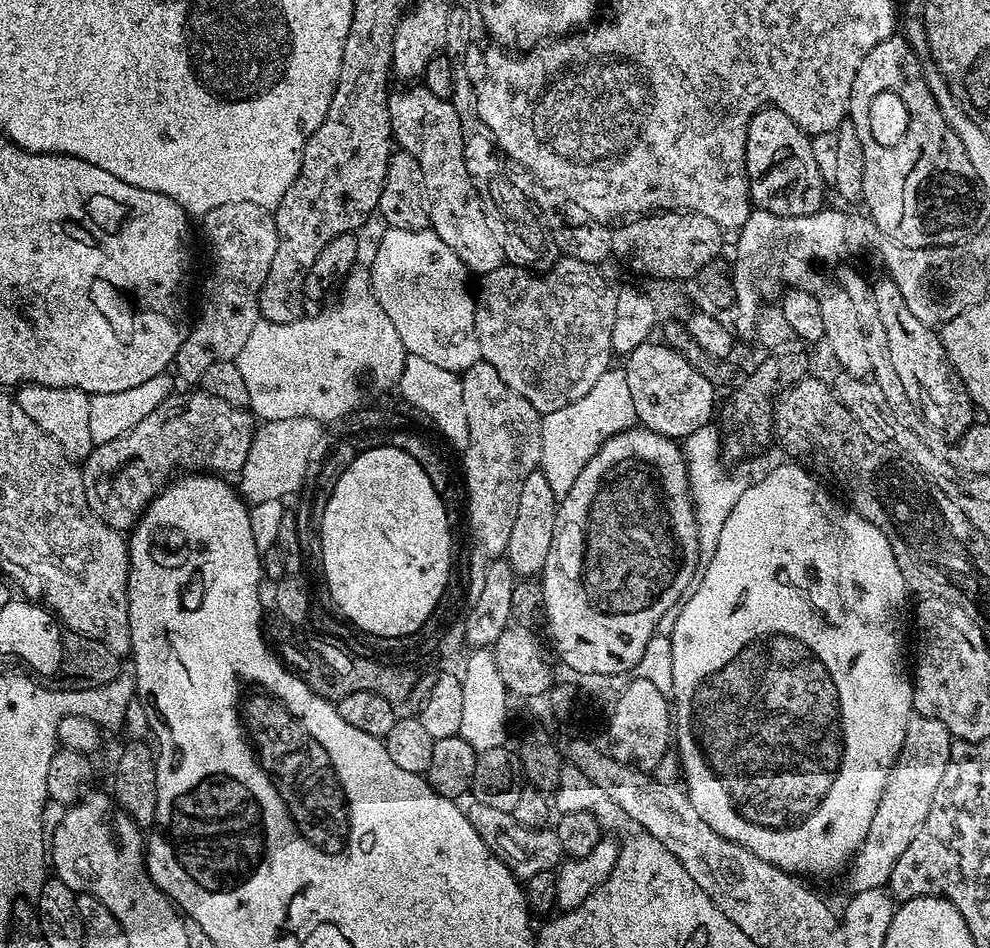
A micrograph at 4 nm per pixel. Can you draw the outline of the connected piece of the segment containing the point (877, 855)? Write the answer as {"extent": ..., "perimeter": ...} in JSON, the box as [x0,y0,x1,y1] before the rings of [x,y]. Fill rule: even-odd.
{"extent":[846,714,954,893],"perimeter":[[[915,714],[908,717],[904,745],[900,747],[896,763],[888,773],[888,784],[874,814],[872,828],[862,847],[852,857],[846,872],[853,893],[874,887],[883,888],[888,884],[887,880],[893,879],[892,871],[898,858],[906,854],[906,846],[914,842],[918,830],[922,830],[922,822],[926,822],[926,814],[930,814],[930,802],[934,802],[934,790],[938,790],[938,782],[942,782],[953,743],[954,738],[942,722]]]}

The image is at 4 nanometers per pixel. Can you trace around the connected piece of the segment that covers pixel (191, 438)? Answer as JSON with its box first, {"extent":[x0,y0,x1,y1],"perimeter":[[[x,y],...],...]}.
{"extent":[83,390,258,529],"perimeter":[[[203,390],[195,391],[177,391],[167,396],[162,406],[158,406],[158,410],[153,410],[151,414],[146,414],[146,418],[138,422],[138,426],[126,430],[126,434],[113,438],[110,442],[95,445],[88,458],[83,461],[86,502],[90,502],[90,510],[101,513],[112,528],[131,529],[143,516],[149,502],[159,494],[165,484],[169,483],[170,477],[181,470],[203,470],[208,474],[236,474],[243,468],[250,454],[250,446],[254,442],[254,434],[258,427],[257,417],[253,416],[248,408],[230,406],[230,402],[214,398],[214,394]]]}

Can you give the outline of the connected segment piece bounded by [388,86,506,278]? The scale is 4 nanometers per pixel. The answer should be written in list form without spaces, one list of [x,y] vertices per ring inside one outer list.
[[[422,86],[412,87],[416,88],[404,93],[393,91],[388,97],[388,113],[395,143],[403,151],[409,152],[418,166],[422,166],[422,182],[428,197],[428,219],[432,231],[442,238],[442,242],[446,242],[446,246],[453,248],[469,273],[476,275],[477,272],[477,277],[483,278],[490,270],[498,270],[506,261],[466,170],[458,110],[454,110],[451,99],[438,98],[438,94],[430,94],[430,90]]]

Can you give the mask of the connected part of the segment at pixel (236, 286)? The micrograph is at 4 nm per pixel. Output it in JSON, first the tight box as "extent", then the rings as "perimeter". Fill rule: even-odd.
{"extent":[173,202,278,384],"perimeter":[[[230,202],[205,212],[202,217],[204,236],[208,239],[208,248],[212,251],[212,273],[204,284],[204,305],[200,308],[200,317],[195,317],[188,337],[173,360],[174,370],[179,376],[192,384],[197,383],[208,366],[216,360],[235,360],[242,352],[243,345],[250,339],[250,330],[254,330],[260,315],[260,291],[266,282],[270,262],[274,262],[274,250],[278,250],[278,230],[276,217],[271,211],[250,202]]]}

